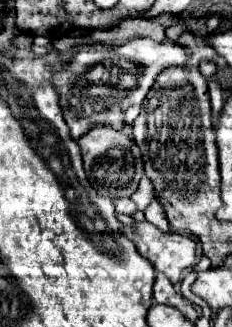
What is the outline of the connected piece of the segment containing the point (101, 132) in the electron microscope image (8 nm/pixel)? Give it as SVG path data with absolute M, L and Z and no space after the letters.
M93 127L77 143L81 147L87 179L99 195L109 199L121 199L121 197L131 197L137 191L139 179L143 175L143 159L135 141L127 133L109 127Z

